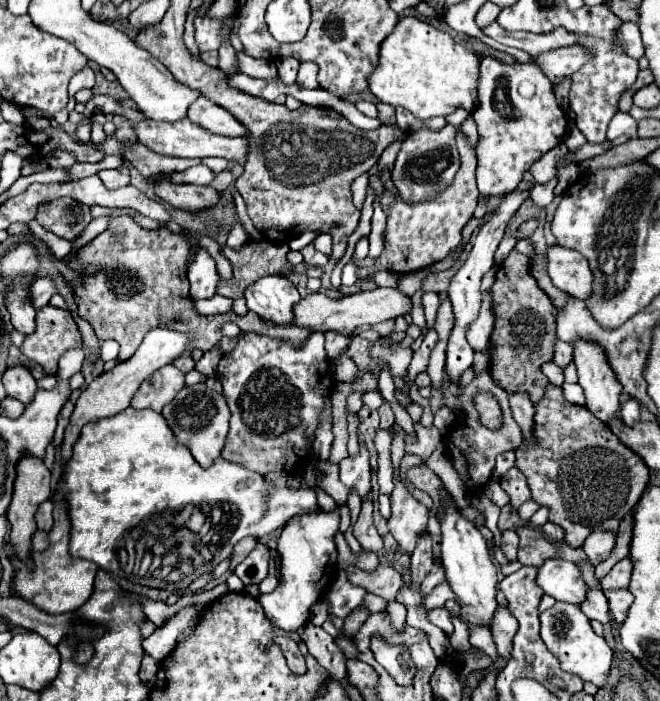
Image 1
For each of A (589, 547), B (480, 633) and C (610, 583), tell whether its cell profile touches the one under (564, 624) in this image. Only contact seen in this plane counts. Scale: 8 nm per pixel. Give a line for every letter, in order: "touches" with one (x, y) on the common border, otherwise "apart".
A: apart
B: apart
C: apart

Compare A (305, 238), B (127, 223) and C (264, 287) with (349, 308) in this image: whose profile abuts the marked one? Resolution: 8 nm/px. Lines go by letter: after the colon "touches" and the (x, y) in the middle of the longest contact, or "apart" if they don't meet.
A: apart
B: touches (300, 327)
C: touches (292, 312)

